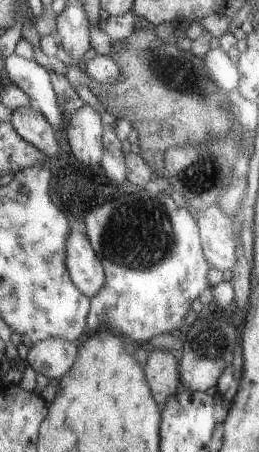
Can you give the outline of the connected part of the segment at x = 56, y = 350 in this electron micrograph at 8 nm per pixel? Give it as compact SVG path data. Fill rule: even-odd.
M60 338L42 340L29 346L25 363L49 379L61 379L79 358L76 343Z

